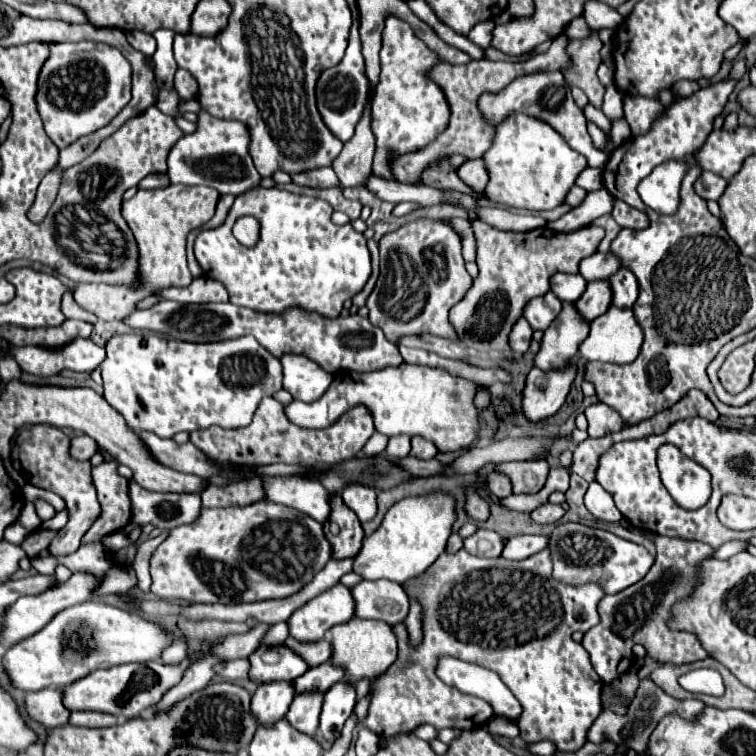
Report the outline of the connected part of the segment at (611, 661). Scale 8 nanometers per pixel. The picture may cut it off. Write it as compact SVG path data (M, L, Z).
M646 534L646 536L652 538L658 548L654 568L634 586L614 596L606 596L598 608L600 624L590 628L582 640L582 646L588 650L592 658L592 666L596 674L606 684L628 672L630 652L634 644L642 644L652 660L672 662L672 664L688 664L710 656L694 634L672 630L668 626L668 618L672 616L672 606L676 602L686 600L688 596L694 594L696 586L700 584L700 566L704 560L712 558L714 548L700 542L684 544L684 540L668 540L656 534Z

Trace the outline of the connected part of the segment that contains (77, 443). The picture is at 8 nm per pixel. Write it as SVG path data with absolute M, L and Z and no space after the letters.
M78 434L72 438L72 456L76 460L90 460L98 450L100 446L96 444L96 440L86 434Z

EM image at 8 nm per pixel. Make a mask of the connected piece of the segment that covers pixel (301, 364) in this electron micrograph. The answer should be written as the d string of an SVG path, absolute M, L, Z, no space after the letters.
M282 356L284 368L284 388L302 402L318 400L332 382L332 374L324 372L318 364L312 364L306 356Z

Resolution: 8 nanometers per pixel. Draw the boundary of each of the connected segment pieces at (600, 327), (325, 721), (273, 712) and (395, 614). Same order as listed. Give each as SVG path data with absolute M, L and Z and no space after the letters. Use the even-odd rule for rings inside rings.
M610 306L610 310L606 314L592 320L590 334L580 344L580 356L590 362L598 360L598 362L612 362L612 364L630 364L636 360L640 346L642 346L642 340L644 340L644 334L642 334L640 324L634 318L632 308Z
M338 682L328 690L328 696L324 696L324 708L320 714L320 732L326 740L334 742L348 716L352 714L352 708L356 704L356 690L350 682Z
M264 682L252 696L252 712L256 712L258 724L272 724L276 718L284 718L294 700L294 682Z
M362 580L352 588L358 618L376 618L398 624L408 614L408 594L390 580Z

